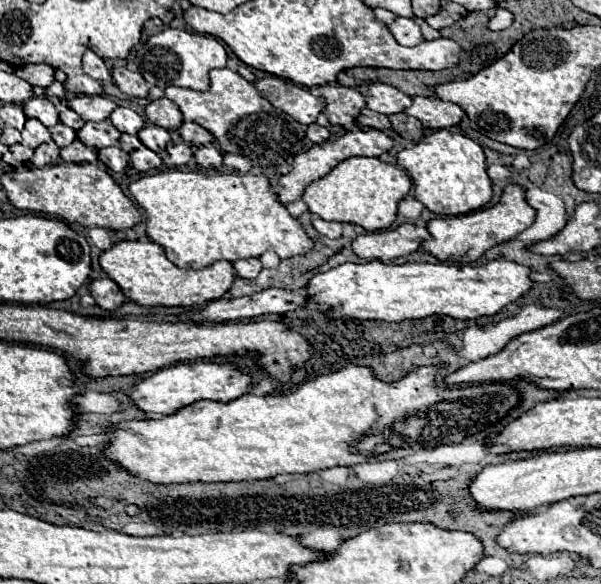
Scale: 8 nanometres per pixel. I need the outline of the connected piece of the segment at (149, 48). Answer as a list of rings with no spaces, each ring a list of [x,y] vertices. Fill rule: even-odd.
[[[167,27],[161,33],[151,35],[143,45],[139,73],[145,77],[149,85],[157,85],[161,89],[175,85],[175,87],[185,87],[193,91],[207,91],[209,71],[221,69],[225,65],[227,65],[227,51],[215,37]]]

